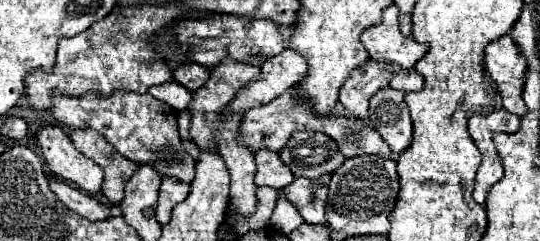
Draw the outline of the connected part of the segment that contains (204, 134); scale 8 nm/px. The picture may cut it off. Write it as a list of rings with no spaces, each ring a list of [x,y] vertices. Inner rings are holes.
[[[220,60],[218,66],[210,68],[210,78],[206,86],[192,92],[192,102],[188,106],[188,112],[192,116],[190,118],[190,138],[194,144],[198,144],[200,150],[216,152],[222,156],[230,172],[230,204],[242,216],[250,216],[256,208],[256,190],[258,190],[258,186],[254,184],[256,164],[254,164],[254,152],[238,138],[238,130],[240,130],[240,124],[246,112],[244,110],[228,112],[228,104],[236,98],[236,94],[242,88],[258,80],[258,76],[260,76],[258,66],[234,62],[234,60]]]

